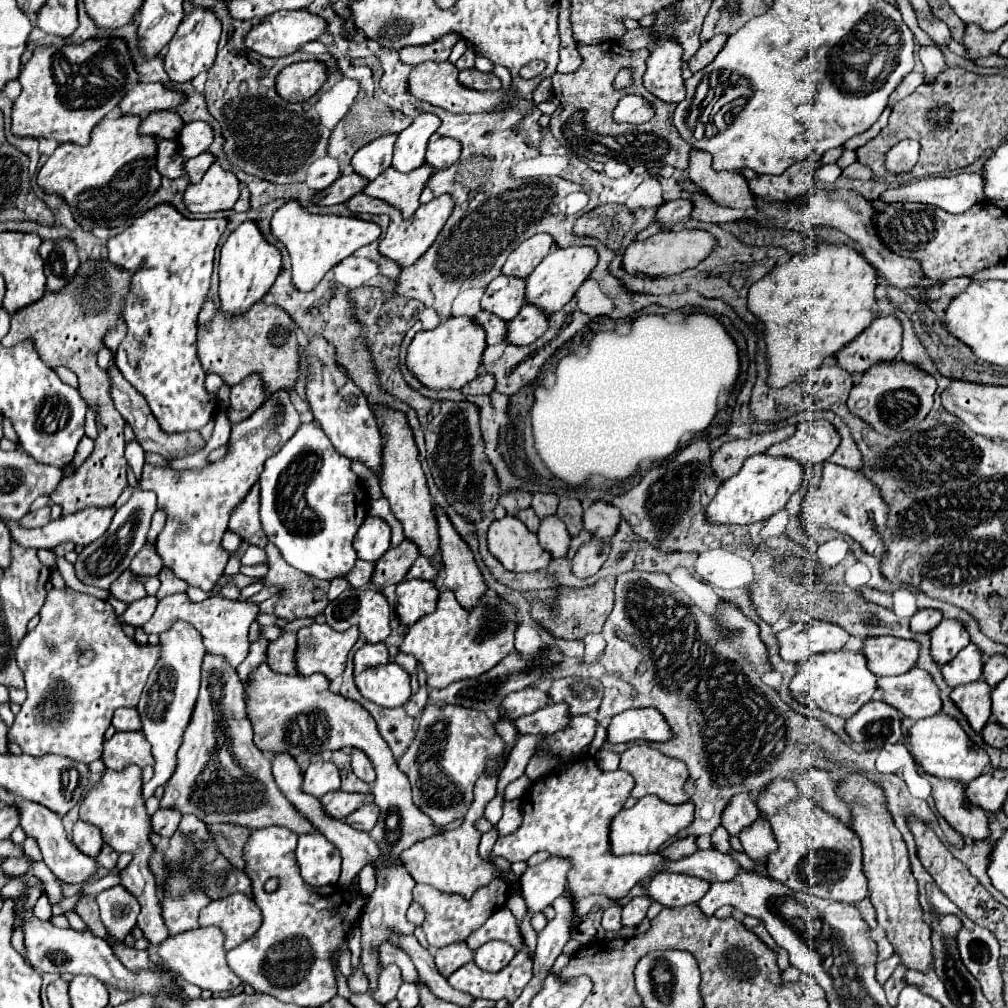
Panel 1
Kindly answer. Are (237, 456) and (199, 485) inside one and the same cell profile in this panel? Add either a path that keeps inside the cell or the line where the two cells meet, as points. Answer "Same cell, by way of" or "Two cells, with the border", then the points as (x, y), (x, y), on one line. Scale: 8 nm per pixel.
Same cell, by way of (216, 476)

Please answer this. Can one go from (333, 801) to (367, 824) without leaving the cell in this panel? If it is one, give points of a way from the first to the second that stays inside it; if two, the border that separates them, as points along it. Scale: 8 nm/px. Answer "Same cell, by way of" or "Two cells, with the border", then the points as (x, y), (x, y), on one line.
Two cells, with the border (345, 819), (350, 814), (352, 814), (352, 812), (358, 810), (360, 806), (367, 804), (367, 801), (371, 799)

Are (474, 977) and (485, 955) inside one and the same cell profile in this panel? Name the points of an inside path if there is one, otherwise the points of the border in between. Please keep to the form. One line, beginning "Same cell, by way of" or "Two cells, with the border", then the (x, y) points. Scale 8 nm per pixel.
Two cells, with the border (473, 961), (482, 970), (496, 973), (503, 970), (512, 961), (517, 951)

